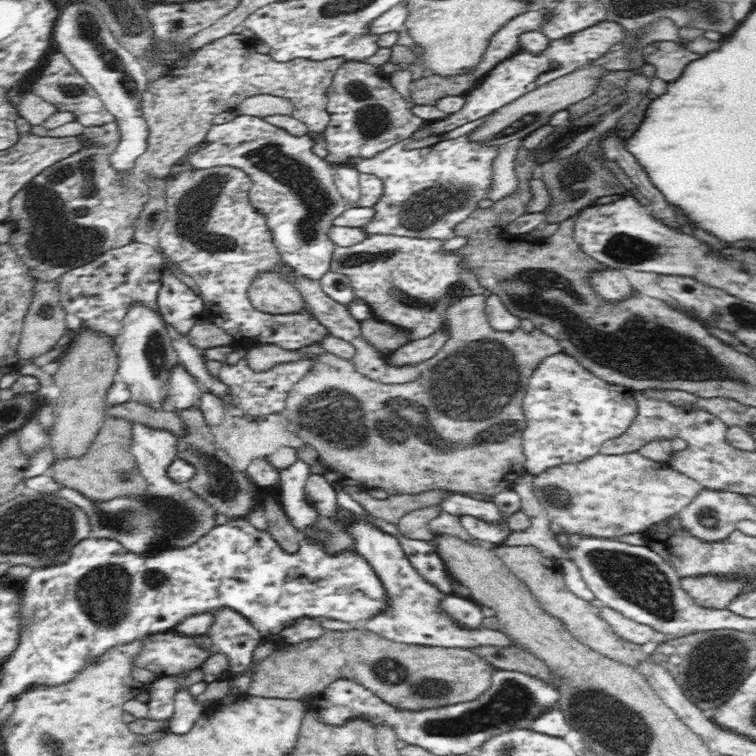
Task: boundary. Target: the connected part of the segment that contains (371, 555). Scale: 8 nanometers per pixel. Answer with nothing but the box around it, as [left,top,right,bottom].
[346,514,526,650]

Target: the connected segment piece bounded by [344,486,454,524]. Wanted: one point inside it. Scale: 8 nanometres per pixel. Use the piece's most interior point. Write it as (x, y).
(392, 508)

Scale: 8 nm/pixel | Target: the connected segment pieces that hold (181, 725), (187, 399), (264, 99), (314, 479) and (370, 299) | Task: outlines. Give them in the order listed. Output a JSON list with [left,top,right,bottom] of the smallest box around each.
[[170,688,206,734],[168,364,202,410],[236,94,294,118],[306,474,340,520],[332,234,490,342]]

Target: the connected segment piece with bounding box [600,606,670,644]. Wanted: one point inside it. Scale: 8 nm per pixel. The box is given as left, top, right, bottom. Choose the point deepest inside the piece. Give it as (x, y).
(630, 630)

